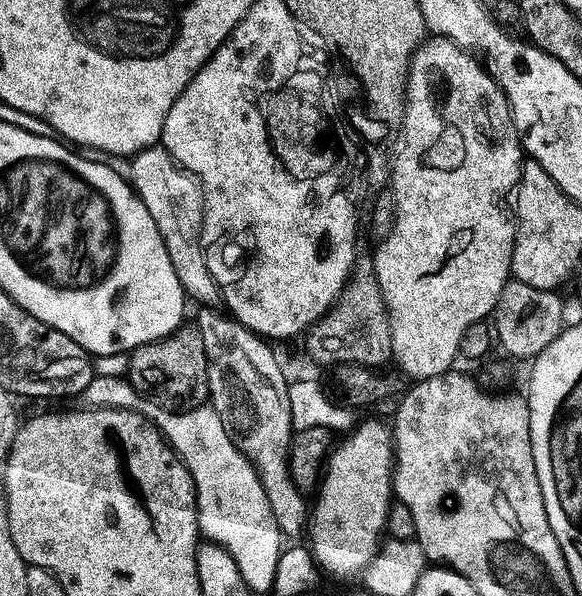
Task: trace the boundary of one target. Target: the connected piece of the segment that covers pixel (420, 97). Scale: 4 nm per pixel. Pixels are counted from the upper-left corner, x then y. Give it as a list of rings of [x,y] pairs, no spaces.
[[[433,39],[422,44],[412,63],[409,75],[408,98],[403,114],[403,140],[396,150],[397,162],[391,165],[391,192],[397,200],[397,222],[391,235],[380,242],[373,253],[375,275],[379,275],[379,287],[383,287],[383,299],[387,303],[391,339],[393,340],[393,361],[407,376],[410,382],[430,381],[436,377],[445,377],[448,369],[459,361],[463,335],[472,325],[480,325],[492,318],[497,312],[497,304],[503,291],[509,286],[513,271],[513,252],[517,242],[517,222],[511,208],[511,198],[521,183],[521,171],[527,160],[527,154],[521,147],[521,133],[515,127],[513,108],[509,99],[499,87],[488,68],[474,54],[461,49],[458,45],[444,39]]]

